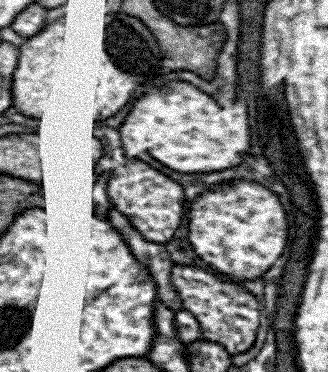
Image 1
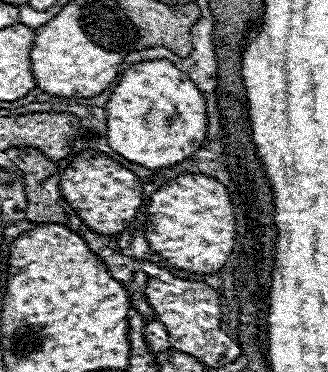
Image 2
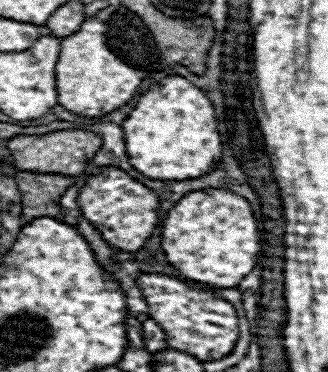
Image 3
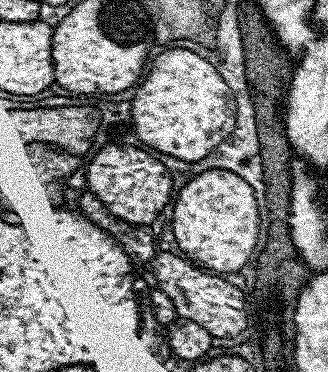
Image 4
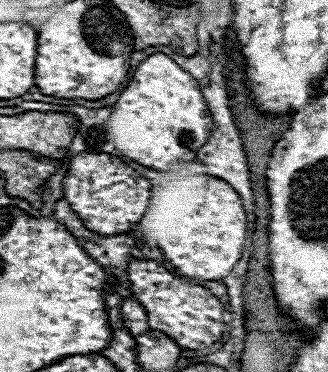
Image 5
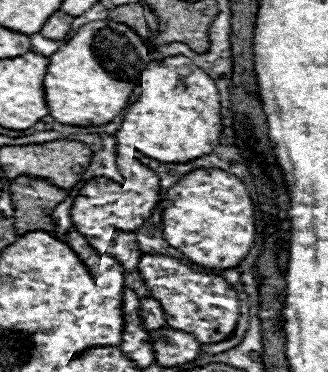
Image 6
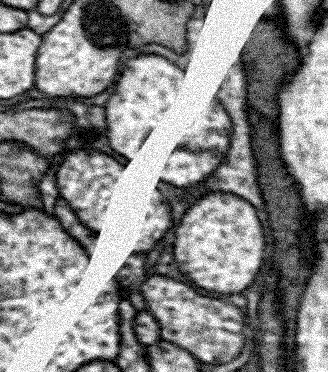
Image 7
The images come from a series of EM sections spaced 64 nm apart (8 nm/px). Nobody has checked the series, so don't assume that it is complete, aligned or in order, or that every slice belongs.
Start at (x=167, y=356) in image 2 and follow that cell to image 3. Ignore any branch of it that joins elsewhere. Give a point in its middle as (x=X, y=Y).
(x=172, y=369)

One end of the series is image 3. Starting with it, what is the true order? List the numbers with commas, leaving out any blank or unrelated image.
3, 1, 6, 2, 7, 4, 5

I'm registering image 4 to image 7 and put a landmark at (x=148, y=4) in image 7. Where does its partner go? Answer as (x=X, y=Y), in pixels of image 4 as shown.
(x=182, y=3)

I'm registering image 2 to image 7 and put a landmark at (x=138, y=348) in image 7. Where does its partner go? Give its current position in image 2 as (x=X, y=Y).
(x=147, y=356)

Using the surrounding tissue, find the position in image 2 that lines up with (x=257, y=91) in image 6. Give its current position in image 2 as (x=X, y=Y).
(x=241, y=97)

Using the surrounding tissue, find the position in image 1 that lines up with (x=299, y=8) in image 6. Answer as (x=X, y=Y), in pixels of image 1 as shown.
(x=309, y=32)

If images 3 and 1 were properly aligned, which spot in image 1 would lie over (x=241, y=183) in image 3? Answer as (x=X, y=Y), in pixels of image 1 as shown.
(x=273, y=176)

